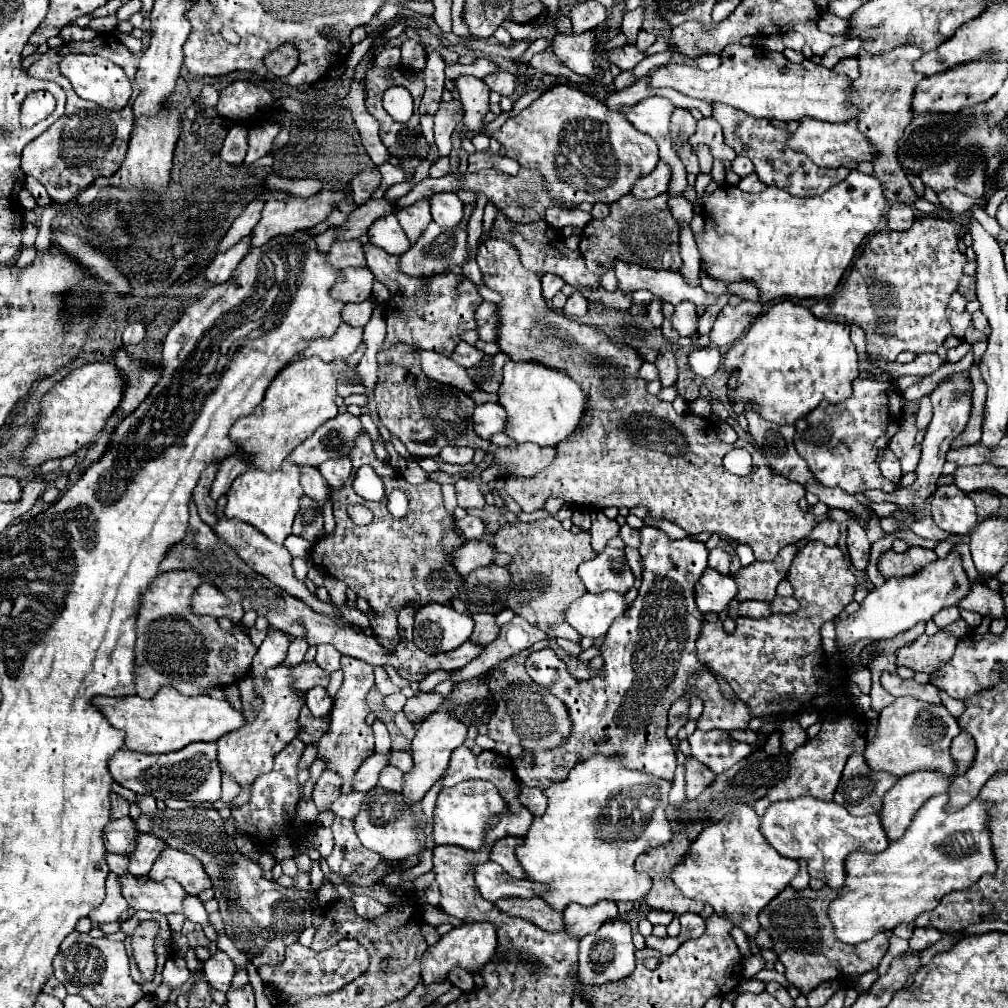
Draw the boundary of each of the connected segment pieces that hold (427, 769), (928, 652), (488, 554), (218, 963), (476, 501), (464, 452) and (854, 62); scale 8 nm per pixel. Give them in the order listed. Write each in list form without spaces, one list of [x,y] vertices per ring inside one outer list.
[[[438,711],[432,713],[416,731],[410,751],[412,751],[412,759],[414,759],[414,767],[412,771],[404,773],[404,783],[402,783],[402,795],[404,795],[404,803],[406,805],[416,805],[424,799],[424,795],[428,793],[428,789],[444,775],[448,761],[450,761],[450,753],[464,743],[466,739],[466,731],[468,727],[456,719],[450,717],[448,711]]]
[[[938,631],[932,637],[928,637],[924,633],[910,645],[896,651],[896,665],[908,667],[912,671],[932,673],[940,665],[940,661],[944,663],[952,657],[956,643],[958,643],[958,639],[944,631]]]
[[[464,539],[464,543],[450,553],[452,557],[452,567],[458,575],[468,575],[470,571],[478,567],[486,567],[492,563],[496,549],[488,545],[486,541],[470,541]]]
[[[216,951],[216,955],[212,955],[208,961],[204,961],[202,971],[204,971],[204,977],[206,977],[210,987],[214,987],[216,991],[226,993],[230,989],[236,967],[224,951]]]
[[[458,479],[454,483],[454,487],[456,487],[458,505],[462,509],[482,509],[486,505],[484,495],[482,495],[482,491],[474,479]]]
[[[444,447],[440,451],[440,459],[446,463],[466,465],[472,461],[472,457],[474,457],[474,451],[470,447]]]
[[[846,57],[846,59],[842,59],[842,61],[836,63],[834,71],[840,73],[840,75],[846,75],[848,79],[854,81],[854,79],[860,75],[860,73],[858,73],[858,59],[856,59],[856,57]]]

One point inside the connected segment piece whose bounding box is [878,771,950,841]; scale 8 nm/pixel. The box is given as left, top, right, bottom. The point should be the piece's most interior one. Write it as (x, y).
(898, 807)

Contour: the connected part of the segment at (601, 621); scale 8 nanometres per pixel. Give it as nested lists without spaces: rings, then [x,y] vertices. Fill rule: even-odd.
[[[612,591],[600,595],[584,595],[570,603],[564,611],[566,623],[570,623],[582,637],[604,637],[610,623],[626,611],[624,595],[616,595]]]

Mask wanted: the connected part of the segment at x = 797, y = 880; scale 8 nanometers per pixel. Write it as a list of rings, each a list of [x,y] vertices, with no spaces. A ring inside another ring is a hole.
[[[800,861],[800,871],[798,871],[798,875],[790,881],[790,885],[792,885],[794,889],[806,889],[806,887],[808,887],[808,881],[810,881],[810,875],[808,875],[808,871],[806,871],[806,863]]]

